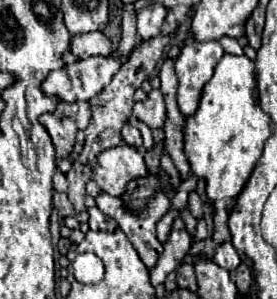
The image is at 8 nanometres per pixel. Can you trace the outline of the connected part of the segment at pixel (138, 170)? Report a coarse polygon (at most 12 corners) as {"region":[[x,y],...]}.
{"region":[[131,145],[99,155],[93,179],[119,197],[143,177],[143,155]]}

